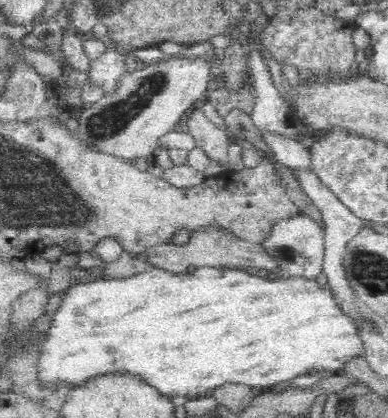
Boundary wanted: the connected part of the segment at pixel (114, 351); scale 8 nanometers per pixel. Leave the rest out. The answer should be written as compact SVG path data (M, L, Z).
M198 266L183 273L171 273L156 267L148 267L137 275L106 280L91 280L86 283L73 283L62 294L62 301L57 311L52 316L51 329L47 331L47 339L43 342L43 355L39 359L39 379L41 382L53 383L53 381L69 381L71 385L77 385L77 381L85 381L85 377L93 377L97 373L115 373L117 369L125 369L125 373L137 373L139 377L145 377L149 385L161 389L167 397L175 395L190 399L205 397L215 388L229 383L239 383L264 390L282 382L289 382L300 375L343 373L343 369L353 363L353 359L361 357L365 359L365 343L360 336L360 328L357 327L351 317L345 317L343 309L333 297L333 289L330 283L319 285L316 279L295 277L291 275L277 274L275 279L263 279L263 277L249 275L244 269L229 266Z

